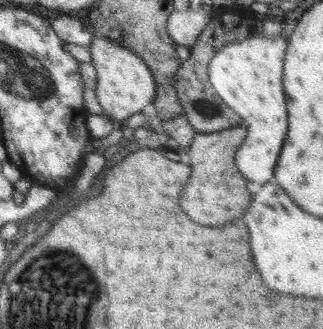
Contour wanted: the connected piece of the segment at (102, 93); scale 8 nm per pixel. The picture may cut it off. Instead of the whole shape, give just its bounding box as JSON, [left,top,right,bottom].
[89,35,157,121]

